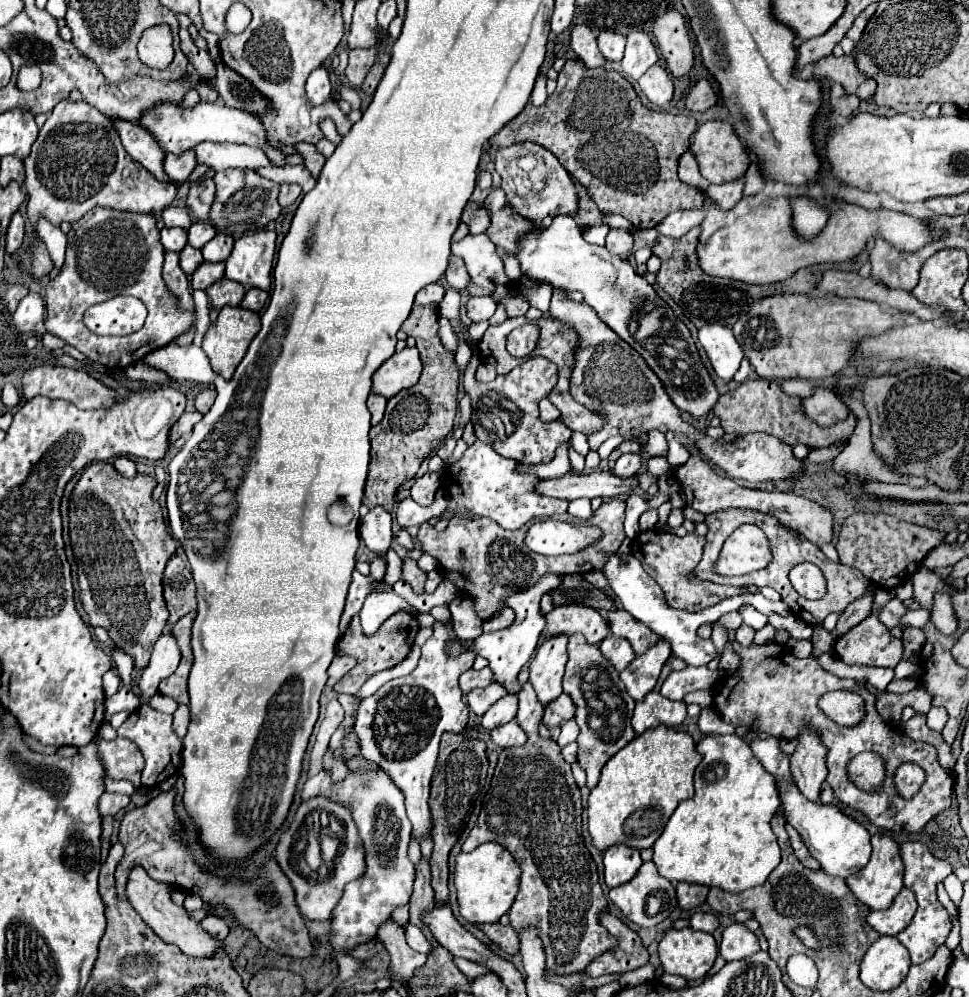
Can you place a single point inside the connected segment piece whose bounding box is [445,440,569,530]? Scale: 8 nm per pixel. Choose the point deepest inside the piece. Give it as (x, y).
(484, 483)

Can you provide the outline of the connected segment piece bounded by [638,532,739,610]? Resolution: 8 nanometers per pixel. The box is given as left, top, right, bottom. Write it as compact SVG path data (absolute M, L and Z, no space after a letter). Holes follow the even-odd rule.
M655 532L653 542L647 542L641 548L643 556L639 556L638 559L643 564L645 572L649 576L653 576L657 580L657 584L663 588L665 600L667 600L669 606L681 608L681 610L701 610L701 608L707 608L707 606L711 606L715 602L721 602L727 596L737 596L739 594L739 588L719 586L719 584L713 584L713 582L699 580L695 576L693 570L701 560L703 544L705 544L703 536L687 534L687 536L679 538L679 536L673 536L669 532ZM669 542L673 542L673 548L669 546Z

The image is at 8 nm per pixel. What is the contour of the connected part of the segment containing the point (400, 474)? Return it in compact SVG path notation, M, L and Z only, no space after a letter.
M429 304L413 308L409 318L401 326L407 332L407 336L413 336L417 340L417 348L421 352L423 362L423 374L415 386L401 390L399 394L389 398L381 424L371 428L371 464L363 496L363 504L369 510L381 506L392 513L399 486L417 474L421 462L445 442L445 438L455 426L455 392L459 390L459 370L455 366L455 354L443 346L437 334L437 322L439 306Z

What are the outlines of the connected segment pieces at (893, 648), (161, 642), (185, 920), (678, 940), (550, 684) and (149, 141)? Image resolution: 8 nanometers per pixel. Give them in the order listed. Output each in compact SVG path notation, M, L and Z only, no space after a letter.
M877 588L873 599L873 610L869 614L869 618L865 618L861 624L857 624L855 628L851 628L841 640L835 642L835 654L847 662L847 664L869 664L869 666L887 666L887 668L895 668L901 658L903 658L903 642L893 638L889 628L879 620L879 612L881 608L895 598L895 590L887 590L887 588Z
M165 628L161 638L153 646L147 668L143 670L143 674L139 678L137 688L139 688L141 696L151 698L153 694L157 694L159 682L163 678L167 678L169 674L173 674L177 670L179 662L181 662L181 650L179 650L173 634L169 632L169 628Z
M133 866L133 870L129 872L129 880L127 880L127 888L125 888L125 896L129 898L129 904L135 908L135 912L141 916L141 920L163 940L169 944L179 946L187 956L193 958L205 958L211 956L217 948L221 948L221 942L217 942L215 938L209 938L209 934L205 934L205 930L201 930L197 926L197 922L193 922L187 916L185 908L179 908L171 902L169 896L169 888L163 882L153 880L141 866Z
M671 928L659 942L659 958L667 974L675 974L685 980L705 978L717 958L717 942L707 932Z
M553 636L543 640L537 648L531 666L529 666L529 682L533 684L537 698L543 706L551 704L561 696L561 680L567 662L567 636Z
M111 118L111 122L113 122L115 130L119 132L123 148L129 152L129 156L133 160L137 160L141 166L145 166L159 180L169 180L167 174L163 172L165 154L153 136L135 122L127 122L121 118Z

